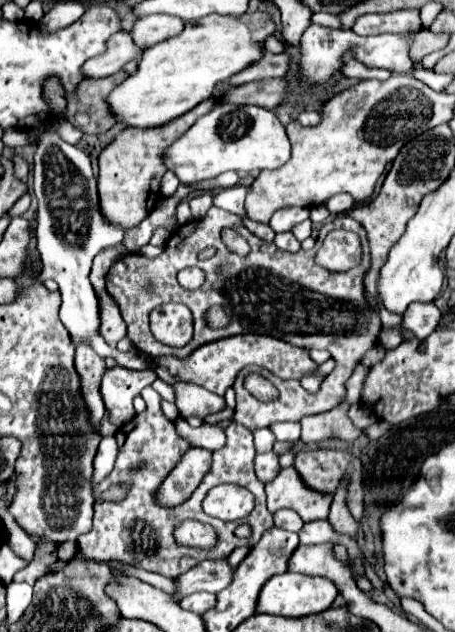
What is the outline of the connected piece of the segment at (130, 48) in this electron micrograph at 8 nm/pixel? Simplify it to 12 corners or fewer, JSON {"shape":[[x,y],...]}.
{"shape":[[131,33],[109,39],[105,55],[85,61],[85,77],[109,77],[143,51]]}

